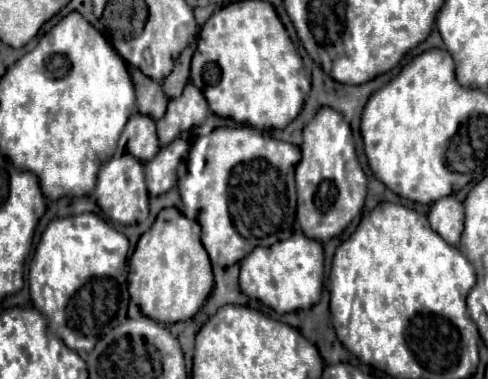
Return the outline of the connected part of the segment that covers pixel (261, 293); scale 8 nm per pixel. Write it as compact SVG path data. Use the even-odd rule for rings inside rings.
M295 232L288 241L279 241L268 249L254 249L240 263L240 291L258 299L276 313L310 309L320 301L324 281L324 251L314 239Z

